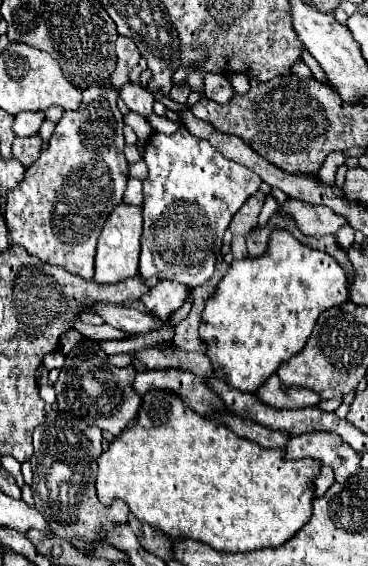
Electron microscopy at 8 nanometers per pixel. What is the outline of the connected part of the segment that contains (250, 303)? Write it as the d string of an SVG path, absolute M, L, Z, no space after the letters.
M275 230L271 234L269 248L261 258L233 260L229 272L223 280L219 280L215 292L205 304L203 322L199 324L199 338L207 344L205 354L213 364L215 376L243 392L259 390L283 362L287 362L295 352L303 350L319 314L327 308L341 306L347 302L347 298L347 276L335 258L307 248L287 230Z

